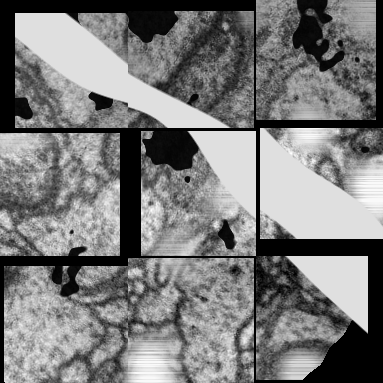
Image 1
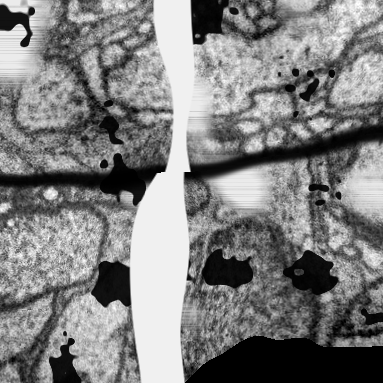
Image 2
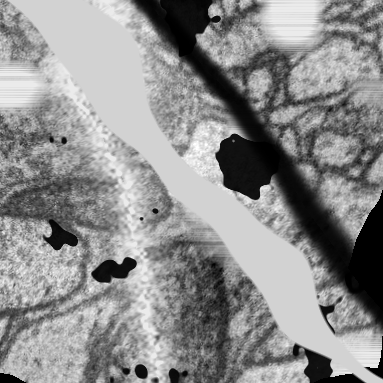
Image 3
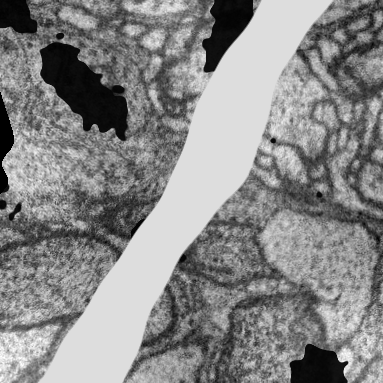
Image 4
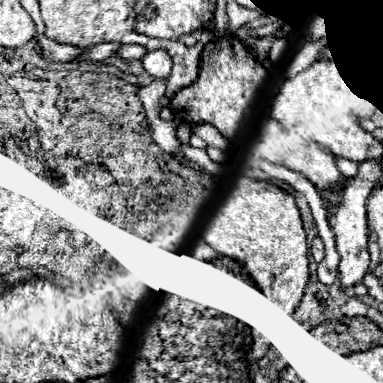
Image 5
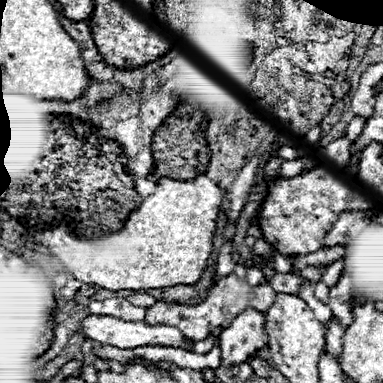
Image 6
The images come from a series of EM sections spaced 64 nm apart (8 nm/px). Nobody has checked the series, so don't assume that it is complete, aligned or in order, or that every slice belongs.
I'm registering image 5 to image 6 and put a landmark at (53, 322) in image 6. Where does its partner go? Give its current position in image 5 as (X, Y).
(342, 323)

